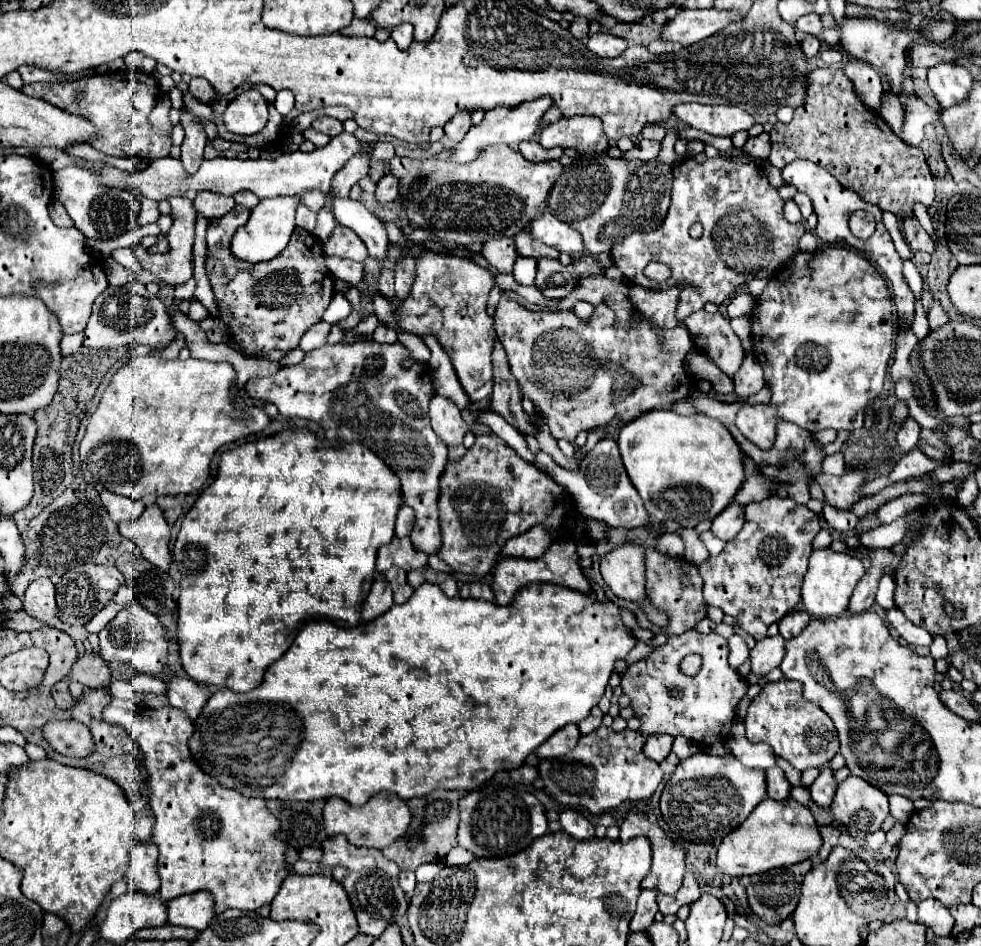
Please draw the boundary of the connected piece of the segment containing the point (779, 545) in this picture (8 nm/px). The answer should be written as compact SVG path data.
M773 495L761 503L747 505L745 527L739 535L725 545L721 555L709 557L699 565L705 581L703 597L709 605L733 615L749 635L763 639L767 627L781 621L801 601L801 583L807 573L811 541L819 529L819 515L793 499Z

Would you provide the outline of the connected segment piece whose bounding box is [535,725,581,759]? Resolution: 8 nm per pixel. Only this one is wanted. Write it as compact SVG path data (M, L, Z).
M565 725L561 727L559 731L555 731L537 751L535 755L539 759L555 759L555 757L561 757L565 753L569 753L577 741L579 741L581 733L579 733L579 727L577 725Z

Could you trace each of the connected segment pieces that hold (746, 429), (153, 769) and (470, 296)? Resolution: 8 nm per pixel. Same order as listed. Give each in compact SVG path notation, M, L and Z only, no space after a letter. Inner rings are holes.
M829 247L829 249L817 249L813 253L797 253L789 265L785 269L781 269L779 273L775 273L765 291L757 297L757 307L753 309L751 315L751 325L753 325L753 353L755 359L761 363L763 371L765 371L765 381L771 387L771 401L769 403L761 403L757 407L743 407L737 413L737 427L741 429L741 433L753 441L757 447L761 449L769 449L773 445L775 439L775 427L777 421L791 421L807 431L821 431L821 429L835 429L835 431L859 431L863 427L863 415L865 415L865 407L869 403L873 403L877 397L881 397L883 393L883 381L885 381L885 373L887 373L887 363L891 359L893 353L893 339L895 339L895 307L893 307L893 297L889 295L889 287L887 281L877 273L877 269L863 257L859 251L849 249L849 247Z
M113 699L111 705L103 711L103 719L107 723L125 727L139 741L139 747L143 751L143 765L149 773L149 803L155 815L151 841L159 847L159 895L165 901L171 901L175 897L205 889L213 893L217 913L223 913L227 909L255 911L261 905L271 903L281 887L281 881L289 875L285 869L287 843L277 839L281 823L273 813L269 813L269 809L265 807L265 799L243 797L237 791L229 791L227 787L221 787L217 779L205 775L197 767L197 763L193 763L193 755L189 755L187 745L189 735L193 733L193 721L189 719L189 715L175 707L149 709L137 705L135 701Z
M423 251L417 257L417 279L401 311L395 311L399 325L415 335L435 335L441 347L451 357L459 383L471 401L491 399L493 395L493 365L491 353L497 339L493 317L487 315L485 303L495 279L489 269L475 265L469 257L439 255Z

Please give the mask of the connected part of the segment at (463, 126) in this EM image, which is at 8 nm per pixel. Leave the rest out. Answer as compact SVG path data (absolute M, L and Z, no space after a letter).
M465 113L465 115L457 115L457 119L451 119L447 125L445 125L445 135L453 141L461 141L465 137L465 133L471 129L471 115Z

